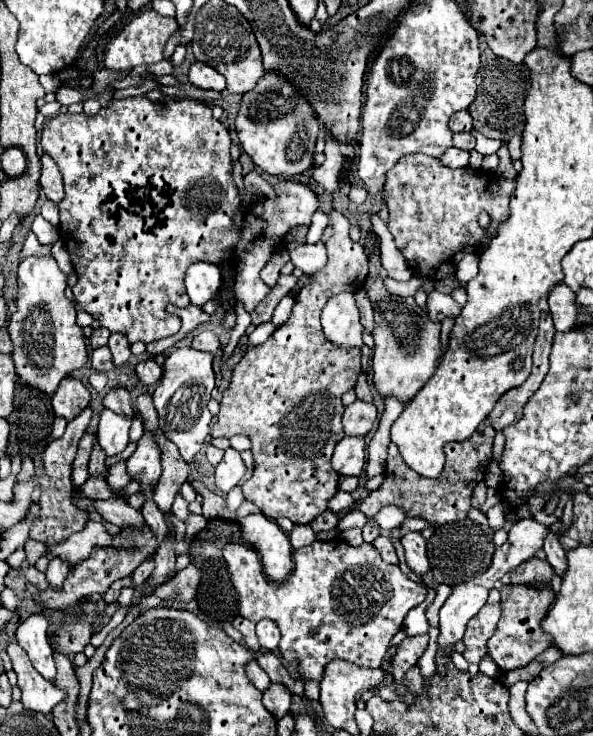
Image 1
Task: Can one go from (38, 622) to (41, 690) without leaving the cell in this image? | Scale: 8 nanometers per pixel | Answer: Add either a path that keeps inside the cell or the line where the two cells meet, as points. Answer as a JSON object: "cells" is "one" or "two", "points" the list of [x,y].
{"cells":"two","points":[[14,639],[25,650],[39,675],[54,682]]}

